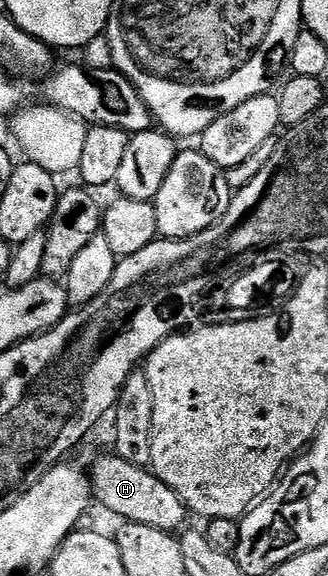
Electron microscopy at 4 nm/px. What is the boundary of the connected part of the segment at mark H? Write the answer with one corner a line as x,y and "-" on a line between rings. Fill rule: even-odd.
116,454
109,455
100,457
88,468
93,499
97,503
99,500
112,515
119,516
119,521
153,526
171,534
181,533
187,527
188,509
180,494
155,476
149,467
132,466
132,462
124,462
124,458

